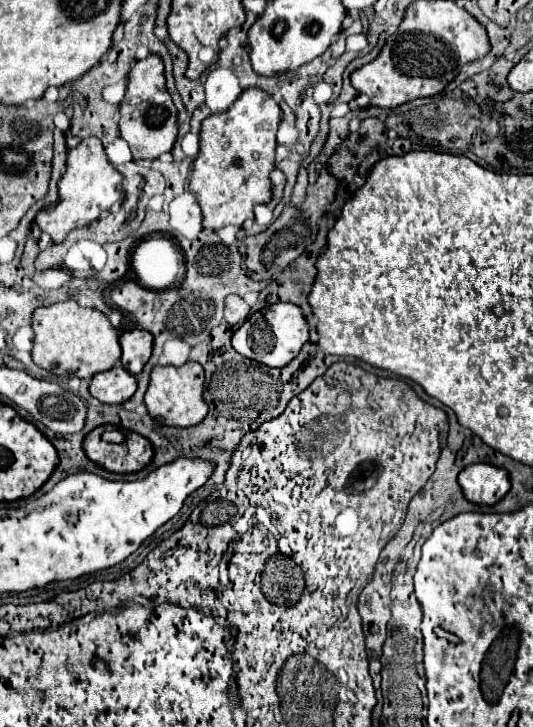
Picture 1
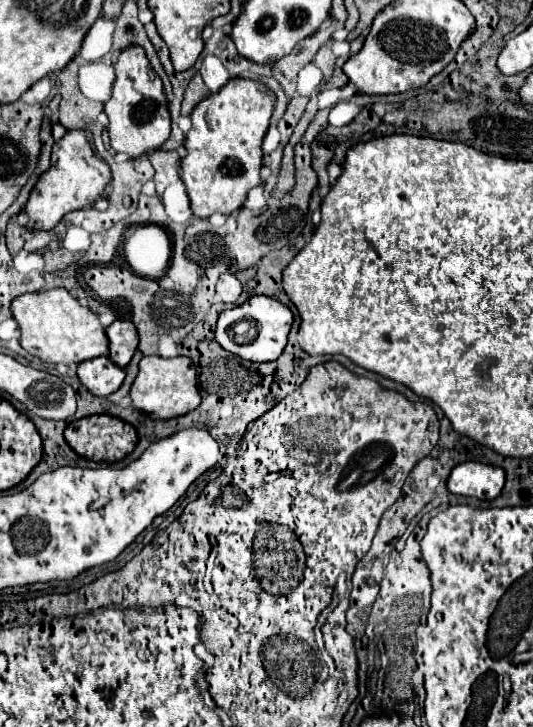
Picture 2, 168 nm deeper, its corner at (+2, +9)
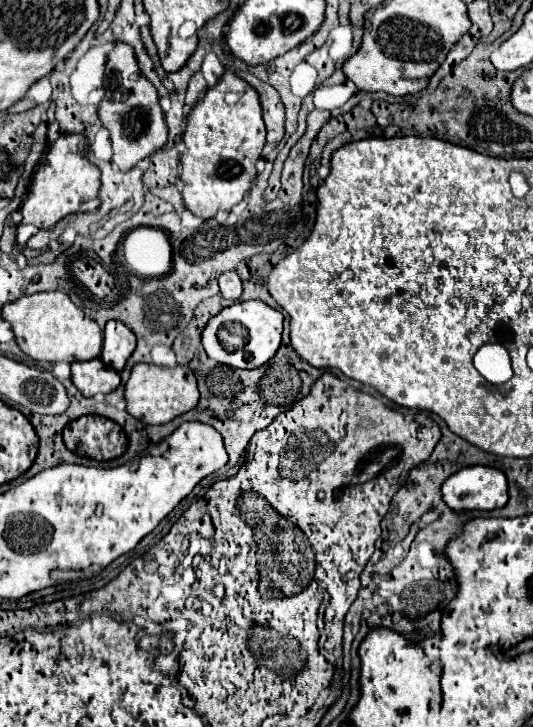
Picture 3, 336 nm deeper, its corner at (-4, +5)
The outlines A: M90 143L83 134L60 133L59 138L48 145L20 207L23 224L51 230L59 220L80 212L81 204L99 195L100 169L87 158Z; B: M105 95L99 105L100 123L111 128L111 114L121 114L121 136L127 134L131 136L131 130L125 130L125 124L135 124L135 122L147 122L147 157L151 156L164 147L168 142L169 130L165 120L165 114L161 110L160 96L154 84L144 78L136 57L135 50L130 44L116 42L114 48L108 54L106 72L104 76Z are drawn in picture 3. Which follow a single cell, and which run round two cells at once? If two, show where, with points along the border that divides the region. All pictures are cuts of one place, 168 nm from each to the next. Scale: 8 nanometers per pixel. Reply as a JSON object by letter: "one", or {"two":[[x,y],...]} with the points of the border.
{"A":"one","B":"one"}

